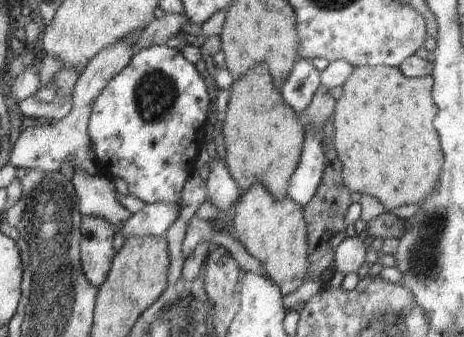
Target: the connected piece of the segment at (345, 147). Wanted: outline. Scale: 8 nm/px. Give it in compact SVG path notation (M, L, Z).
M382 65L353 68L353 73L342 85L343 94L341 94L339 100L336 100L334 116L332 118L332 124L334 125L334 148L342 165L341 172L343 183L351 193L358 192L361 195L368 195L377 198L377 200L383 204L386 211L389 212L393 212L394 208L402 205L419 204L432 193L432 190L438 183L440 169L444 162L444 155L440 148L440 139L432 124L438 112L435 102L432 100L433 84L434 81L432 76L410 78L404 76L403 72L401 72L398 67L387 67Z

